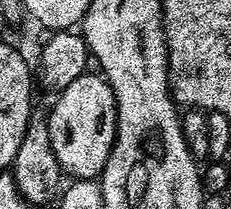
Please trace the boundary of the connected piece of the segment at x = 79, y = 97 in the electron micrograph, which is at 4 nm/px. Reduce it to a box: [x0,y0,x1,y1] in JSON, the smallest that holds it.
[48,73,117,180]

